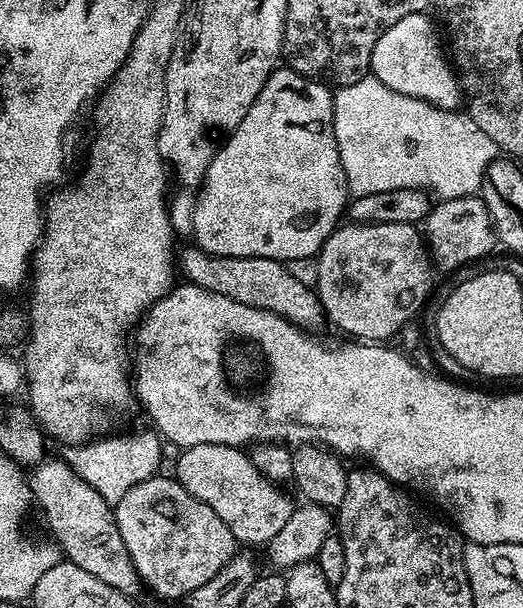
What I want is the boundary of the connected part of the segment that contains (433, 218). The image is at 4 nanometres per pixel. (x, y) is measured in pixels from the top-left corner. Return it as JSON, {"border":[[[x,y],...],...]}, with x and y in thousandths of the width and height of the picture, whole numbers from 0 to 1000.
{"border":[[[916,322],[853,326],[837,331],[813,357],[809,390],[816,400],[826,436],[837,446],[880,446],[895,431],[918,431],[941,419],[946,411],[943,405],[952,403],[935,344]]]}

